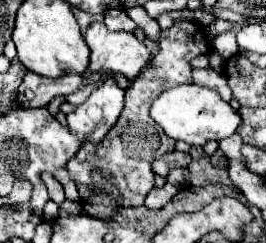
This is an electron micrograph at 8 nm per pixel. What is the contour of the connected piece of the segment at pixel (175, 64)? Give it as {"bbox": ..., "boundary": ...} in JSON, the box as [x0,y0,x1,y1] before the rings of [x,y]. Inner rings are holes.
{"bbox":[67,20,209,206],"boundary":[[[177,20],[169,30],[161,32],[159,40],[159,52],[151,58],[151,64],[147,70],[137,76],[137,80],[131,82],[131,86],[125,92],[125,108],[117,120],[117,124],[111,128],[111,132],[95,146],[95,154],[91,154],[87,164],[77,164],[77,156],[67,164],[71,180],[79,188],[79,196],[91,196],[91,180],[89,170],[93,166],[103,168],[119,188],[123,188],[123,206],[141,206],[145,202],[147,192],[153,188],[155,172],[151,168],[153,160],[161,158],[163,154],[169,154],[175,150],[175,140],[169,138],[149,116],[149,106],[159,96],[159,92],[177,86],[177,84],[189,84],[191,78],[191,60],[199,54],[209,52],[209,42],[205,28],[199,26],[195,20]],[[85,168],[85,170],[79,170]]]}

